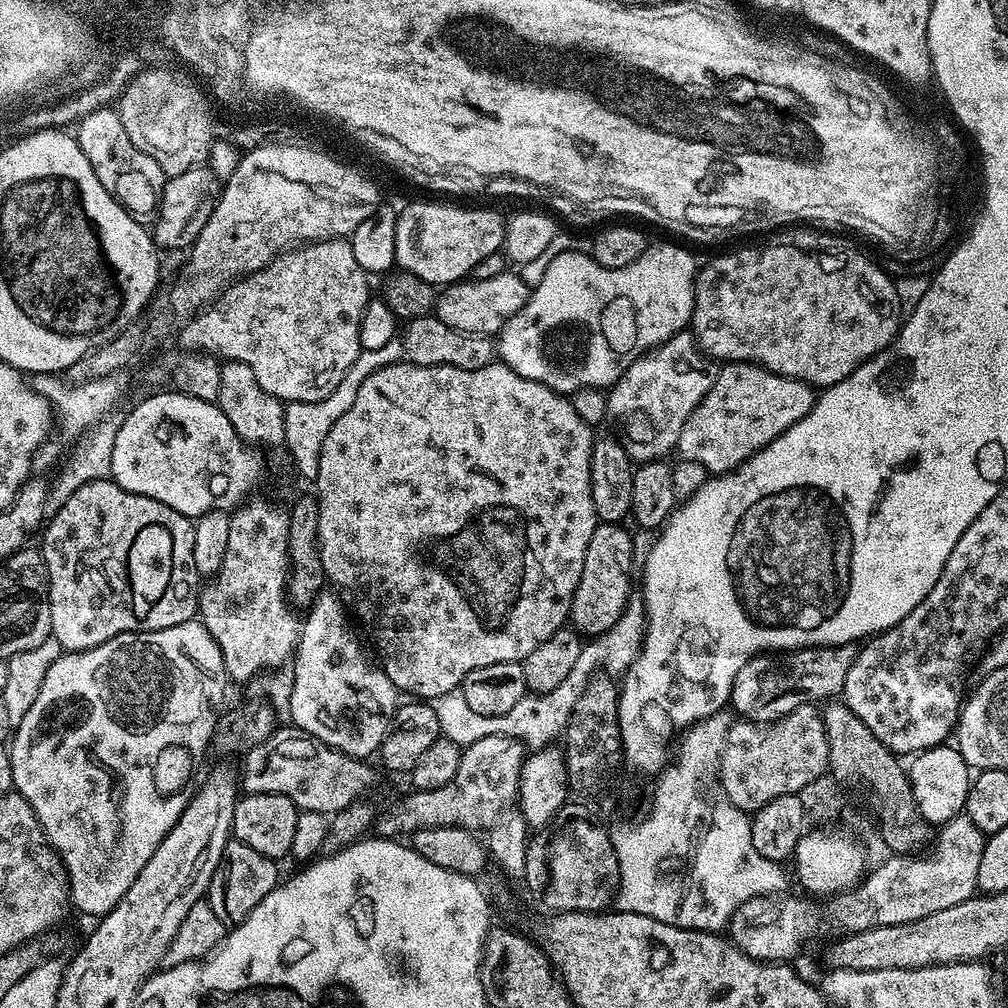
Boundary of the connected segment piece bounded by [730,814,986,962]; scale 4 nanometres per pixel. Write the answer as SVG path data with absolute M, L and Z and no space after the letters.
M958 815L939 827L932 844L934 851L927 851L919 856L893 853L888 856L889 859L885 864L878 865L874 872L873 870L869 871L858 886L846 892L829 895L819 901L821 904L815 904L817 902L815 899L806 898L808 900L803 900L800 896L792 896L793 894L750 898L750 902L738 906L738 910L732 915L730 939L744 953L756 960L788 962L793 959L791 956L799 954L800 947L807 940L814 939L819 932L847 934L870 930L878 926L905 924L926 918L929 914L956 906L959 902L971 899L975 895L979 859L982 858L982 850L985 849L985 839L985 833L978 830L967 816Z

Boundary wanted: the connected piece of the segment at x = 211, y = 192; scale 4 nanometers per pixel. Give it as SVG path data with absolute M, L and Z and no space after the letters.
M208 166L191 168L177 176L167 177L164 182L164 190L160 193L158 211L154 216L154 221L156 220L155 243L161 249L191 249L198 234L202 234L202 226L206 226L210 214L215 210L221 191L221 177L215 176L211 167Z

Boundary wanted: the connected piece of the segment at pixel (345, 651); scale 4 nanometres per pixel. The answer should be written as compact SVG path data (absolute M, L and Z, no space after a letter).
M328 590L321 592L307 609L291 665L295 678L290 694L290 720L295 727L347 756L372 758L379 753L380 743L392 727L397 691L383 667L368 661L347 619L340 597Z

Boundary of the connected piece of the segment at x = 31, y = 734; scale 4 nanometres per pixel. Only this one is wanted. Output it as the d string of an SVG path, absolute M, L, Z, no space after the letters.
M196 618L182 622L178 626L170 626L166 630L153 632L127 632L110 638L110 642L102 642L102 646L94 646L85 652L64 652L46 672L41 690L34 699L30 710L15 725L10 741L10 770L12 771L12 788L19 792L34 810L49 844L60 853L60 861L68 872L68 894L73 909L85 912L88 916L102 918L134 886L142 868L158 850L162 838L170 834L170 830L184 813L184 807L190 799L188 783L192 780L192 771L196 763L209 751L212 735L216 729L218 711L216 707L224 700L224 691L230 687L228 671L222 662L222 650L218 642L206 630L206 626Z

